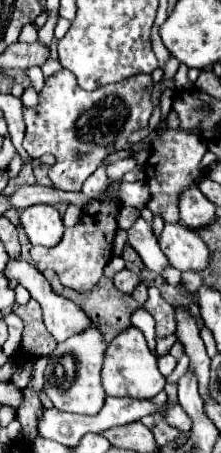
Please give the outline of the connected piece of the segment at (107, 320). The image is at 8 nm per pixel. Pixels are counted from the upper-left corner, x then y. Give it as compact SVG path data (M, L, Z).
M45 271L43 275L47 277L47 281L51 283L51 287L53 287L53 291L55 291L57 295L63 295L63 297L75 301L75 303L87 313L87 317L91 319L91 323L101 329L101 333L105 335L105 341L107 341L107 343L109 343L111 339L115 339L115 335L119 335L119 333L123 333L125 329L131 327L131 313L135 313L137 309L143 309L143 305L139 305L131 295L119 293L117 287L113 285L113 281L107 279L107 277L101 277L101 281L99 281L91 291L87 291L87 293L77 293L77 291L71 291L71 289L63 287L53 271Z

